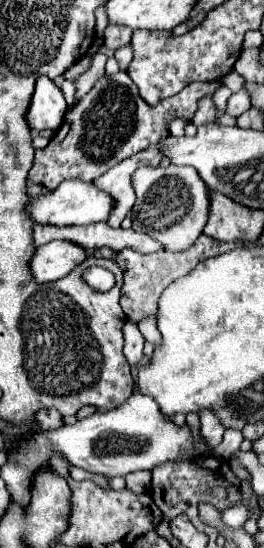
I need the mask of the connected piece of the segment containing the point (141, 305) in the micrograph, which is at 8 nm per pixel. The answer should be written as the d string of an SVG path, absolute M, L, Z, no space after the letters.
M202 234L192 248L188 248L186 252L178 252L178 254L172 254L172 252L140 254L140 252L134 252L130 248L118 252L116 264L124 270L124 286L122 286L122 298L120 298L120 306L122 306L124 314L134 322L140 322L146 316L156 316L158 314L156 302L158 302L162 290L170 282L186 276L200 260L208 260L212 256L224 254L224 252L236 248L236 246L244 246L244 244L242 242L220 242L220 240L212 240L212 238Z

